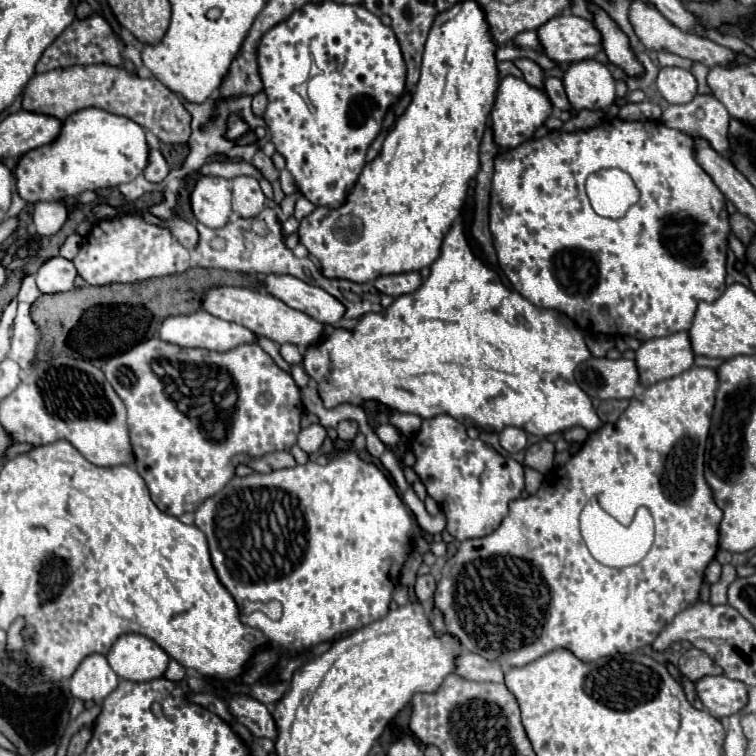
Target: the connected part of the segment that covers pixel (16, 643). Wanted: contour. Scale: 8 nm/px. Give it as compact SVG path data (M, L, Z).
M16 619L16 621L12 623L12 627L10 627L10 631L8 631L8 649L20 649L20 647L22 647L22 635L20 635L22 627L24 627L22 619Z

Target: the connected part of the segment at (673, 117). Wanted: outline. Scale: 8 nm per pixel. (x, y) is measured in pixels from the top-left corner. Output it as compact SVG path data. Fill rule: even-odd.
M696 95L686 105L668 105L662 111L660 121L666 127L710 141L710 145L726 157L726 131L730 115L714 95Z

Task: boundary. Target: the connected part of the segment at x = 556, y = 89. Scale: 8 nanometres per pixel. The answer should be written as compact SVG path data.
M546 77L546 79L544 79L544 91L546 91L546 95L550 97L550 101L552 101L552 105L554 105L556 109L560 109L560 111L570 111L570 109L572 109L570 103L568 103L568 99L566 99L564 85L562 85L560 79L556 79L556 77Z

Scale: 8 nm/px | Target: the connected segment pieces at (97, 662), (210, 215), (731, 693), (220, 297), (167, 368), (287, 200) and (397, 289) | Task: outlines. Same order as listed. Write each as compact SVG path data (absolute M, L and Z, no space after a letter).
M88 655L76 669L76 673L70 677L70 693L76 699L82 701L102 701L106 699L106 695L110 695L110 691L114 691L118 687L118 675L110 669L108 661L104 655Z
M200 177L192 195L192 211L206 227L224 227L232 213L231 182L222 177Z
M702 677L696 681L696 695L714 717L730 717L746 705L748 687L740 681L720 677Z
M212 287L202 295L200 309L214 317L240 323L240 325L248 327L252 333L256 333L260 337L268 337L278 345L294 343L300 349L306 349L312 343L320 341L320 337L324 335L324 325L318 323L316 319L308 317L302 311L290 309L280 299L276 299L264 291L254 291L254 289L246 289L246 287Z
M152 337L152 339L146 339L138 345L134 345L126 353L120 353L120 355L108 359L106 365L102 367L102 371L108 379L108 383L114 387L114 391L118 393L118 397L126 405L130 441L132 441L132 449L134 449L134 455L136 455L136 471L144 479L156 507L160 511L172 515L172 517L180 517L186 511L196 511L196 507L204 499L216 495L234 477L234 469L240 463L250 461L250 453L252 453L252 459L256 459L256 457L262 457L266 453L290 449L292 445L296 445L296 437L300 433L300 415L302 415L302 409L304 409L302 401L300 401L300 389L296 387L294 379L286 371L282 371L260 345L242 345L242 347L236 347L232 351L226 351L226 353L216 353L216 351L208 351L208 349L184 349L184 347L166 343L158 337Z
M300 191L284 197L284 201L280 203L280 213L278 213L278 221L280 221L280 223L284 223L288 217L294 215L294 203L296 203L298 197L300 197Z
M416 271L398 273L398 275L384 275L374 281L374 287L390 297L414 293L420 285L422 285L422 279L420 279L420 273L416 273Z

